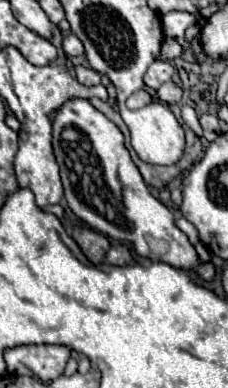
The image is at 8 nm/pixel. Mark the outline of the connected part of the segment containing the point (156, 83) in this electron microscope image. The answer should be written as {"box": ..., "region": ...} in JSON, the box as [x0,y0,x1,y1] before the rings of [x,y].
{"box":[144,59,176,89],"region":[[[156,59],[156,61],[148,67],[148,71],[146,71],[146,75],[144,75],[144,83],[146,83],[146,87],[150,87],[150,89],[158,89],[162,83],[166,83],[166,81],[172,79],[174,71],[176,71],[176,69],[174,69],[172,63],[162,61],[162,59]]]}

